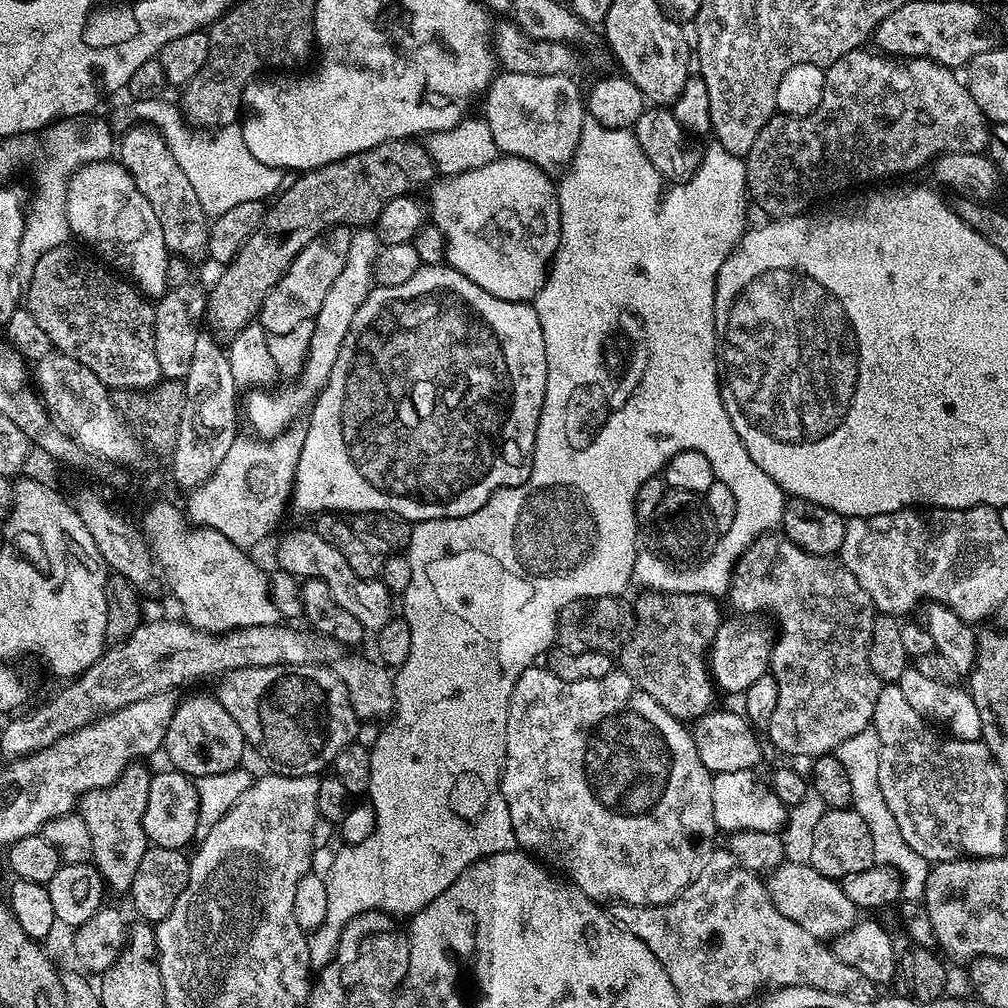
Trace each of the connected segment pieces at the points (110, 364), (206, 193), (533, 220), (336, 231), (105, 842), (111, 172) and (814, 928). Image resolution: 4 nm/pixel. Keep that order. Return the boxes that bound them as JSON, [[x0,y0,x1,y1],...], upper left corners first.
[[26,243,162,392],[131,98,285,218],[430,154,560,302],[258,228,352,338],[78,763,153,893],[67,158,170,298],[766,858,858,941]]

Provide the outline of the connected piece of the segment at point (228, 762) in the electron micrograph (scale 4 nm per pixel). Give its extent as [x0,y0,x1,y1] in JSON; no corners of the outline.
[163,695,246,778]

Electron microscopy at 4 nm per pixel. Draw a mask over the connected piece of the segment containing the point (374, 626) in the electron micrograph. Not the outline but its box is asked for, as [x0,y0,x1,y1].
[276,527,394,634]

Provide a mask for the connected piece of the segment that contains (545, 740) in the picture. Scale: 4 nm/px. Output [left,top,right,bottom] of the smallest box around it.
[500,666,718,906]

